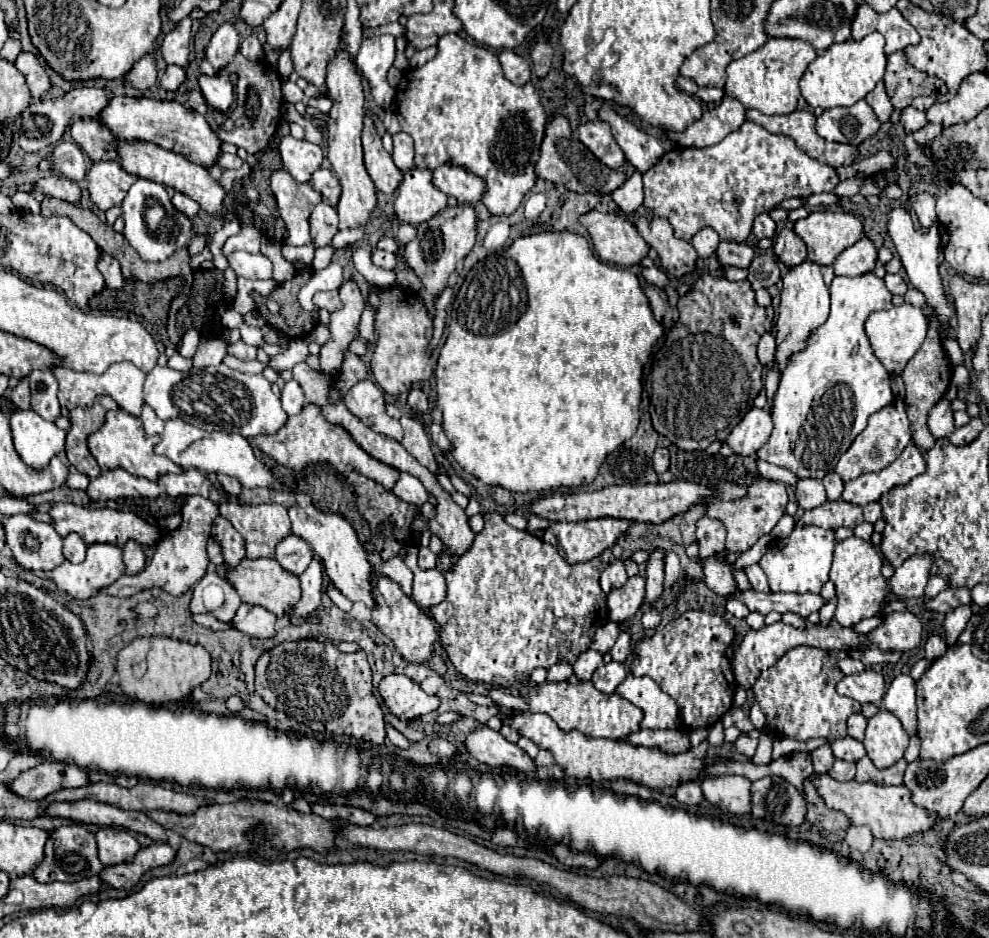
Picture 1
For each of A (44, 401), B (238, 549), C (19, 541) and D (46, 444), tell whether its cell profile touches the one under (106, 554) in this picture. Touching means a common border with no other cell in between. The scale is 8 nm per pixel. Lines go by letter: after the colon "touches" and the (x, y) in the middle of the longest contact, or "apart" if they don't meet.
A: apart
B: apart
C: touches (47, 570)
D: apart

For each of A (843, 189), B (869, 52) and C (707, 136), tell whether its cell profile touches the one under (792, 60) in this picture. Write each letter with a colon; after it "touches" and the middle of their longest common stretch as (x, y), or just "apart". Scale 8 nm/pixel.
A: apart
B: touches (803, 74)
C: touches (736, 100)

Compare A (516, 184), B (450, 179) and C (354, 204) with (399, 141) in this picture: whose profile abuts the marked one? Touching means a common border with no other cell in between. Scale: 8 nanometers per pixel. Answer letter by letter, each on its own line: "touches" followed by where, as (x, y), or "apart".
A: touches (413, 144)
B: apart
C: apart

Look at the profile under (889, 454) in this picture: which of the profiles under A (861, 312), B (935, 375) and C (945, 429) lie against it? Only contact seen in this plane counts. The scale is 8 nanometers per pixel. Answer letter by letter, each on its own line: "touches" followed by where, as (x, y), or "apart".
A: touches (860, 432)
B: touches (908, 420)
C: apart

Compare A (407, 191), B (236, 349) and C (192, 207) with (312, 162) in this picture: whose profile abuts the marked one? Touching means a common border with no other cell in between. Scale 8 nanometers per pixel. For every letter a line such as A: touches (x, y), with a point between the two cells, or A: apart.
A: apart
B: apart
C: apart

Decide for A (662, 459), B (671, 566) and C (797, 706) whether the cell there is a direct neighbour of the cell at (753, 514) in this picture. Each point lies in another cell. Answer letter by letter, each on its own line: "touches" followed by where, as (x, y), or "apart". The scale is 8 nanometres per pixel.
A: apart
B: apart
C: apart

